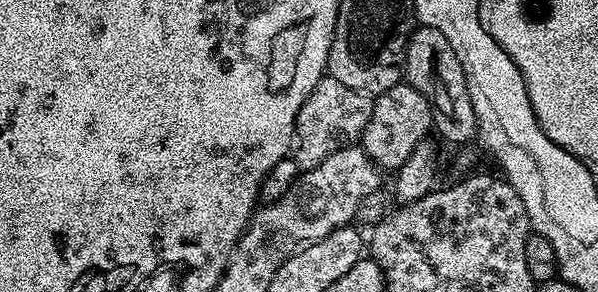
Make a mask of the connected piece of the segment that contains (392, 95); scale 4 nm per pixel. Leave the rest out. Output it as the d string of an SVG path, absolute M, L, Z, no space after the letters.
M404 81L375 99L375 108L369 125L363 131L361 146L376 167L384 172L394 173L405 165L409 153L417 149L419 142L428 138L427 130L430 127L432 130L433 108L430 101Z

